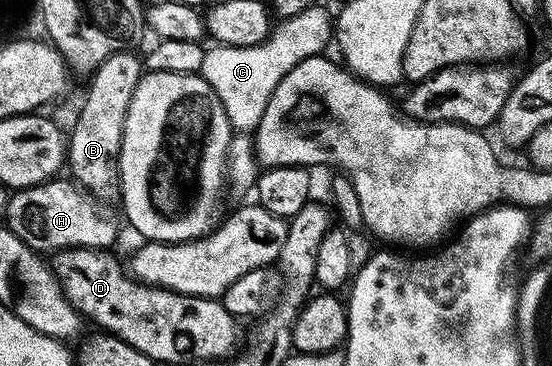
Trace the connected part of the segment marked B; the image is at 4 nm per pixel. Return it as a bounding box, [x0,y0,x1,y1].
[67,50,143,206]

